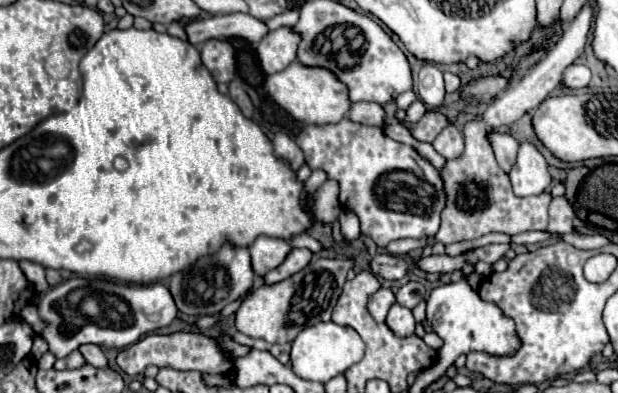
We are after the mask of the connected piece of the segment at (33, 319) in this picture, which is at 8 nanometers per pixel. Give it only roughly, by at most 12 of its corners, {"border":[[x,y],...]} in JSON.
{"border":[[25,306],[21,318],[33,328],[37,336],[45,330],[37,306]]}

